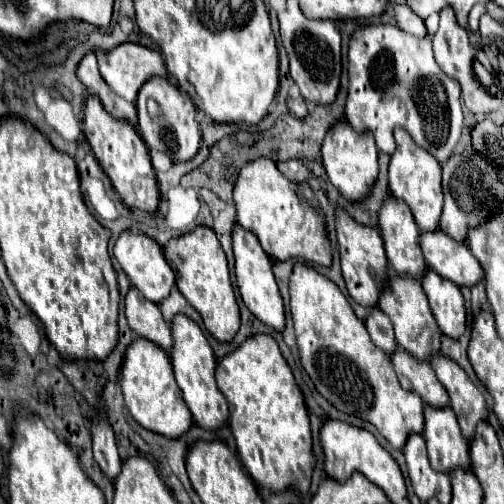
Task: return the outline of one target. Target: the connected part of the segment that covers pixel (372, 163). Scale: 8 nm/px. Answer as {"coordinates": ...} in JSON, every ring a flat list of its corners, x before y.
{"coordinates":[[340,122,326,132,326,138,322,142,322,164,332,186,338,188,338,192,350,204,358,204,372,192,372,186,378,178,378,148,370,132,360,134,352,130,348,122]]}

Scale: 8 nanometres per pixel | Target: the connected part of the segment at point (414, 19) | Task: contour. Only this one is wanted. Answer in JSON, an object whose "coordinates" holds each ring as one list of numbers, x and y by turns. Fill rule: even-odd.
{"coordinates":[[396,6,396,24,400,28,404,28,404,32,408,32,408,34,416,34,416,36,428,34,424,20,408,6]]}

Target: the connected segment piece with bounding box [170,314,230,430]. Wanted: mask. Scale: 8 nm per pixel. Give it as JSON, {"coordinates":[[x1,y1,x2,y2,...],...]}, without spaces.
{"coordinates":[[178,314,172,322,172,336,174,336,174,348,170,352,170,360,172,360,172,368,176,374,176,382,178,388,182,390,182,398,186,402,186,406,190,408,194,422,204,428,204,430,218,430,230,416,228,410,228,400,224,398,224,394,218,390,216,386,216,378,214,378,214,370,216,370,216,358,212,348,208,346,206,336,202,334,200,326]]}

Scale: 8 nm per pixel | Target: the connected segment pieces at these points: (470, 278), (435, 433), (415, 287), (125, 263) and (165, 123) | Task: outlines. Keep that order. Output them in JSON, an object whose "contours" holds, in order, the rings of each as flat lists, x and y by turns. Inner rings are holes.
{"contours":[[[442,230,424,232,420,240,426,264,436,274,452,280,458,286,476,286,484,278,480,262,472,256,470,248,452,240]],[[426,406,424,418,424,440,428,444,432,468,444,474,454,472,456,468,470,470,470,442,462,436,454,412,450,408]],[[394,276,390,280,390,286,382,292,378,308,388,314,392,320,396,342,400,348,404,348,408,354,418,358,420,362,428,362,434,354,440,354,440,328,432,316,432,310,428,306,428,300,424,296,422,284,418,280,400,280,400,276]],[[130,230,122,232,114,244,114,256,116,256,118,264,122,266,122,270,126,272,126,276,130,278,132,286,136,286,144,294,144,298,148,298,154,304,160,304,164,298,168,298,168,294,174,286,174,272,168,266,164,254,162,254,162,248,150,236,140,236]],[[152,78,140,88,136,98,136,108,138,108,138,132,150,150,168,150,174,162,184,162,196,156,202,136,200,136,200,126,196,122,196,106,192,104,188,94,184,94,180,88,170,84,166,78],[148,98,154,98,162,108,164,116,158,124,148,120,148,112,146,112]]]}

